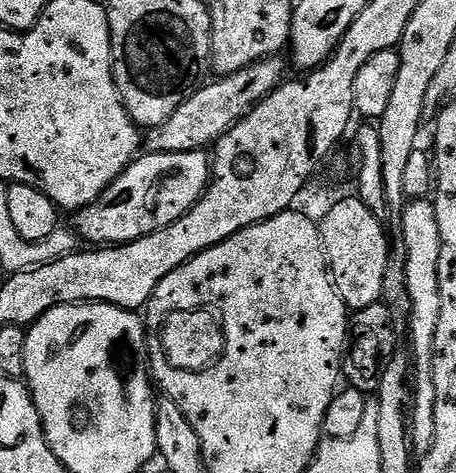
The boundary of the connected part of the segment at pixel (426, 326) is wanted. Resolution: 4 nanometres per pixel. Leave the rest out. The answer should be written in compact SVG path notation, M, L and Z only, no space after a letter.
M411 199L402 209L400 235L402 235L403 240L401 243L406 249L406 277L408 278L408 294L410 295L408 325L410 324L410 332L414 335L412 364L416 369L412 376L416 391L412 396L411 441L415 453L423 456L432 448L432 442L435 438L436 390L434 375L431 373L431 362L433 360L436 326L440 326L440 278L438 277L440 226L436 226L436 210L429 199Z

